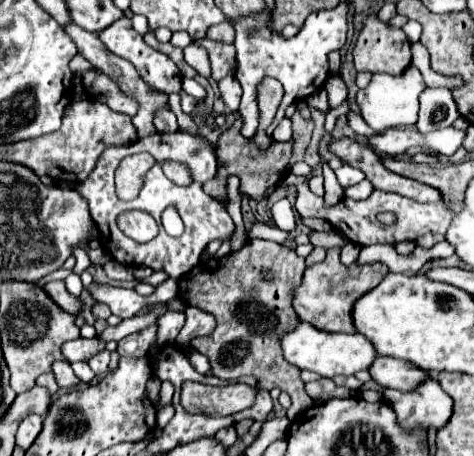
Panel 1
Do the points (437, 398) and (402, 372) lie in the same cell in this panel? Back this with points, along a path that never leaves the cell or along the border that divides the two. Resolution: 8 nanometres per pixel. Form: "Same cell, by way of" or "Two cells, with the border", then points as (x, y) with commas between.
Two cells, with the border (382, 390), (388, 388), (401, 391), (412, 391), (415, 389), (419, 389), (421, 385), (423, 385), (425, 381), (428, 380), (428, 376)

